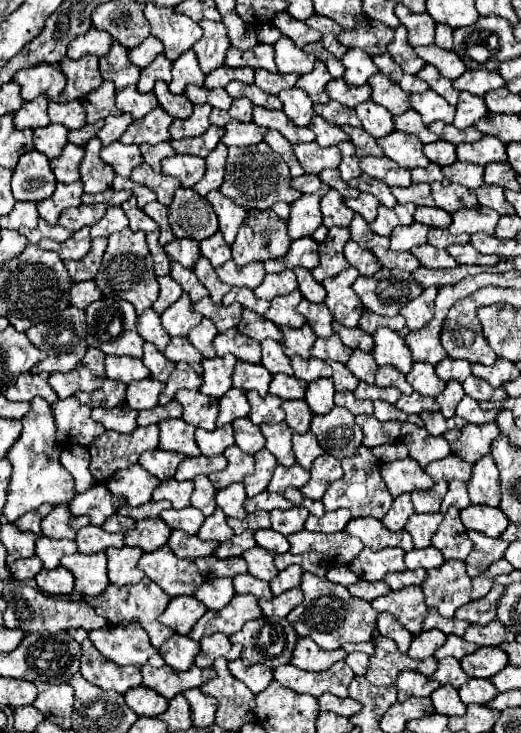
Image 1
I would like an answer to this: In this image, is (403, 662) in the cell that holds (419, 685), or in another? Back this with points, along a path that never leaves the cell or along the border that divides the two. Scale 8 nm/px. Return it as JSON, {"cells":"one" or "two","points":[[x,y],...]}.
{"cells":"two","points":[[395,686],[399,674],[402,671],[417,671],[418,673],[422,673],[422,675],[425,675],[426,677],[430,678]]}

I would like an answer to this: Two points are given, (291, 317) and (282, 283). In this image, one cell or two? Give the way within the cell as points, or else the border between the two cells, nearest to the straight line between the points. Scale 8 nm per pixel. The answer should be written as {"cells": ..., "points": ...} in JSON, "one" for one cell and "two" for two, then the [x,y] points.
{"cells":"two","points":[[271,302],[272,299],[275,299],[276,297],[281,297],[282,295],[287,295],[288,293],[292,293],[292,291],[295,291],[298,288]]}

